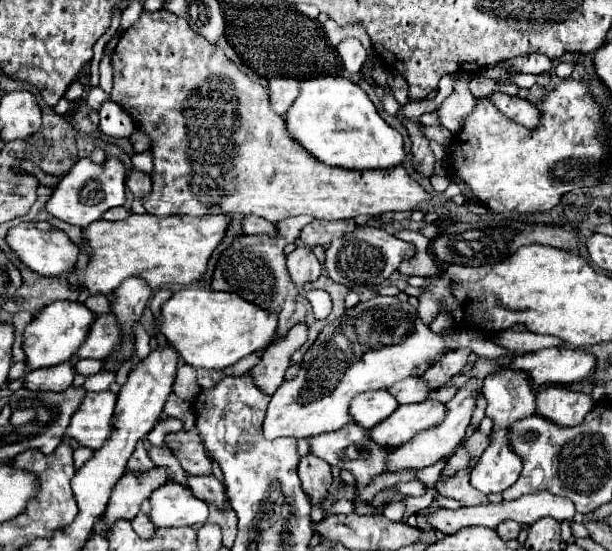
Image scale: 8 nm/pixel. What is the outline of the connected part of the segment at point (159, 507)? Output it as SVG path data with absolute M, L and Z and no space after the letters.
M164 483L150 495L150 521L154 527L192 527L204 523L208 505L178 483Z

